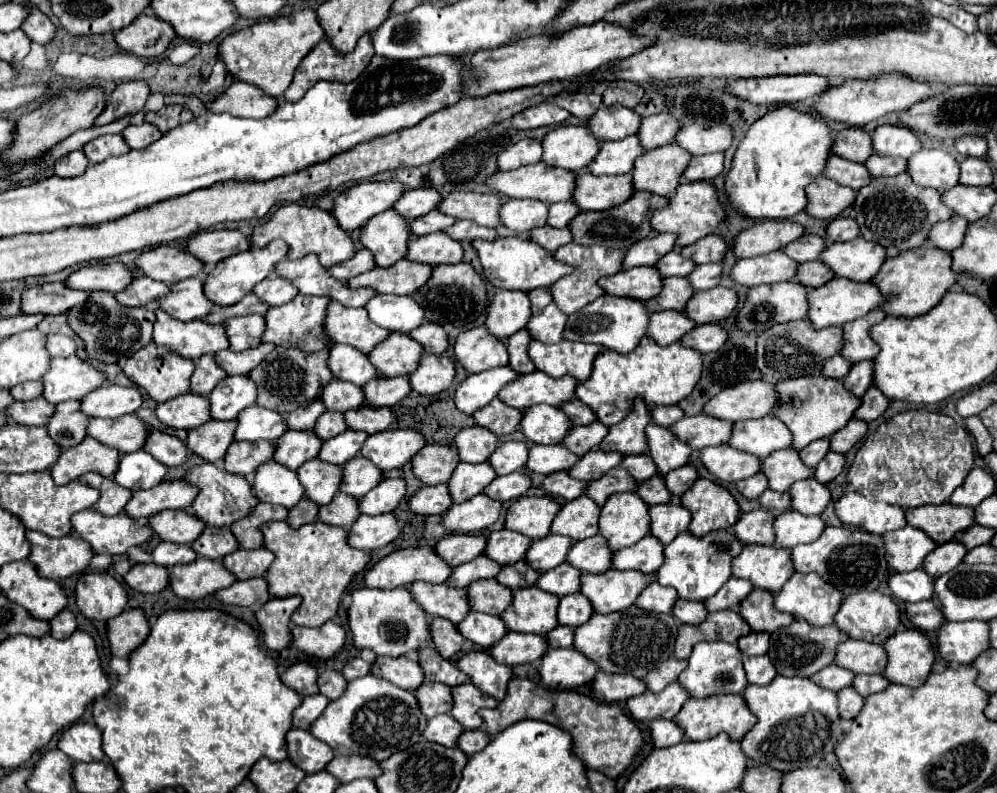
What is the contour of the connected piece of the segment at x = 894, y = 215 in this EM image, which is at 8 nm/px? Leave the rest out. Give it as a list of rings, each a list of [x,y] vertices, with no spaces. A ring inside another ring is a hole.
[[[906,173],[872,179],[868,187],[862,187],[856,193],[852,207],[864,239],[880,243],[882,247],[896,247],[898,251],[920,247],[926,241],[930,227],[952,215],[952,211],[940,203],[940,193],[936,189],[916,187]]]

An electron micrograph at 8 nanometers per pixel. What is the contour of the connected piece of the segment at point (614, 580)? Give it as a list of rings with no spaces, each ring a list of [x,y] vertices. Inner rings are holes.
[[[608,569],[606,573],[582,573],[580,575],[580,593],[586,595],[586,599],[592,603],[594,613],[612,613],[612,611],[622,611],[630,607],[640,591],[652,581],[652,575],[642,575],[640,571],[614,571]]]

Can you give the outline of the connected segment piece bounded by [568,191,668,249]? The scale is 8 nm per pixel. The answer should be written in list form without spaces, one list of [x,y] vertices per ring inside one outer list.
[[[636,191],[628,201],[624,201],[618,207],[606,209],[606,211],[586,211],[576,215],[568,229],[572,231],[572,241],[580,245],[604,245],[612,249],[628,249],[630,245],[638,243],[640,239],[646,239],[648,235],[652,237],[654,231],[650,229],[650,217],[652,217],[652,207],[660,209],[668,203],[666,197],[652,195],[646,191]]]

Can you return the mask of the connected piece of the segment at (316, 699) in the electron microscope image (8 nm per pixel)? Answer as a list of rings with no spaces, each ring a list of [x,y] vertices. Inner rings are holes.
[[[310,695],[310,697],[304,697],[300,707],[296,709],[296,713],[292,713],[292,727],[296,729],[308,729],[310,723],[314,719],[320,717],[320,713],[326,709],[328,705],[328,699],[324,695]]]

